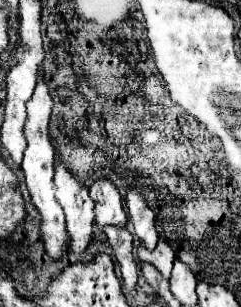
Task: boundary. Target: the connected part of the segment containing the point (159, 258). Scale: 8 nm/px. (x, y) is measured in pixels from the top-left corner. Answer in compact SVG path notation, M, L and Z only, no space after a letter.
M161 240L153 252L145 252L145 248L139 246L137 256L139 256L141 262L147 262L147 264L155 266L161 272L161 276L165 276L169 280L171 266L173 266L173 260L175 260L175 252L171 250L171 246L167 242Z

